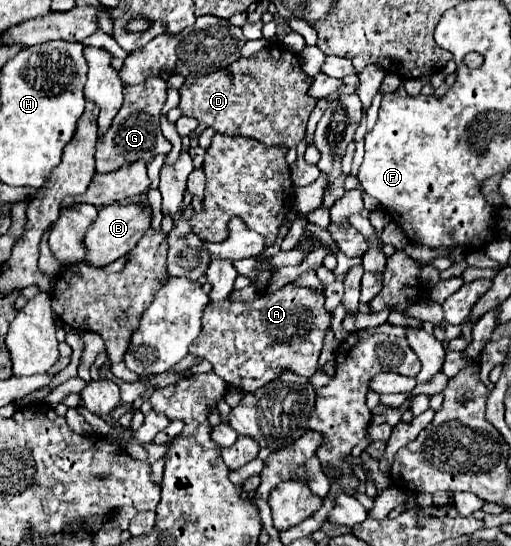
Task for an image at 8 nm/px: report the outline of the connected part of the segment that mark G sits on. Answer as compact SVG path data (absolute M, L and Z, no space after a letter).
M151 77L141 85L127 85L123 89L125 103L115 115L109 131L101 135L97 141L97 153L95 153L97 173L111 173L111 171L117 171L121 165L127 165L133 161L151 163L155 155L171 151L171 143L163 137L159 129L159 111L165 103L165 91L167 91L167 85L161 77Z

